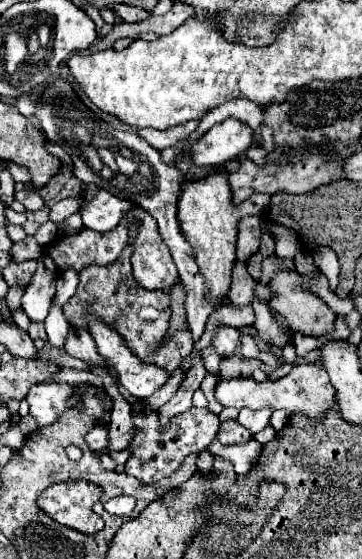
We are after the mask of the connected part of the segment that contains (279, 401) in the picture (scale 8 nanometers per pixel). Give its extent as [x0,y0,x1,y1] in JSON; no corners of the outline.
[215,360,333,422]

